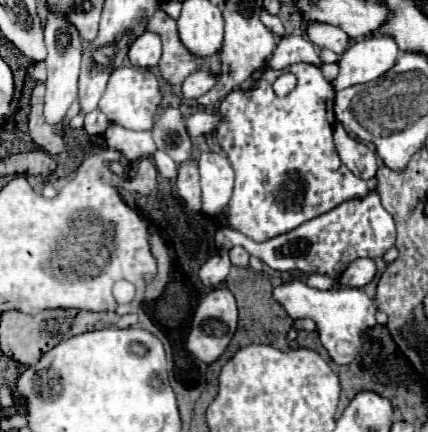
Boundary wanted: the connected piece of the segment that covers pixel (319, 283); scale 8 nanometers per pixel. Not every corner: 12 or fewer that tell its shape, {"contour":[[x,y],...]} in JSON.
{"contour":[[312,273],[306,281],[312,289],[330,289],[334,279]]}

